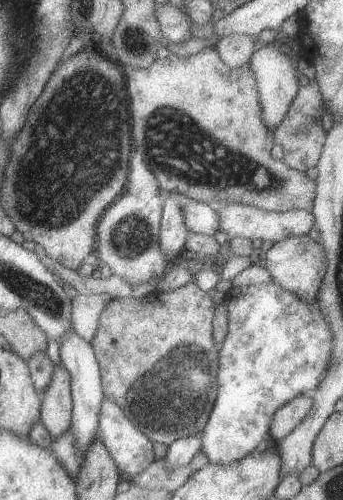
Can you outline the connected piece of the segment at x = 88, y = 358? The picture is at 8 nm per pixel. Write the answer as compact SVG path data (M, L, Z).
M74 329L68 331L59 344L61 363L66 367L71 377L71 396L73 399L72 414L72 435L74 435L74 445L80 453L88 453L92 441L99 437L99 413L102 401L105 400L103 392L101 373L98 360L94 355L94 348L90 342L78 335Z

